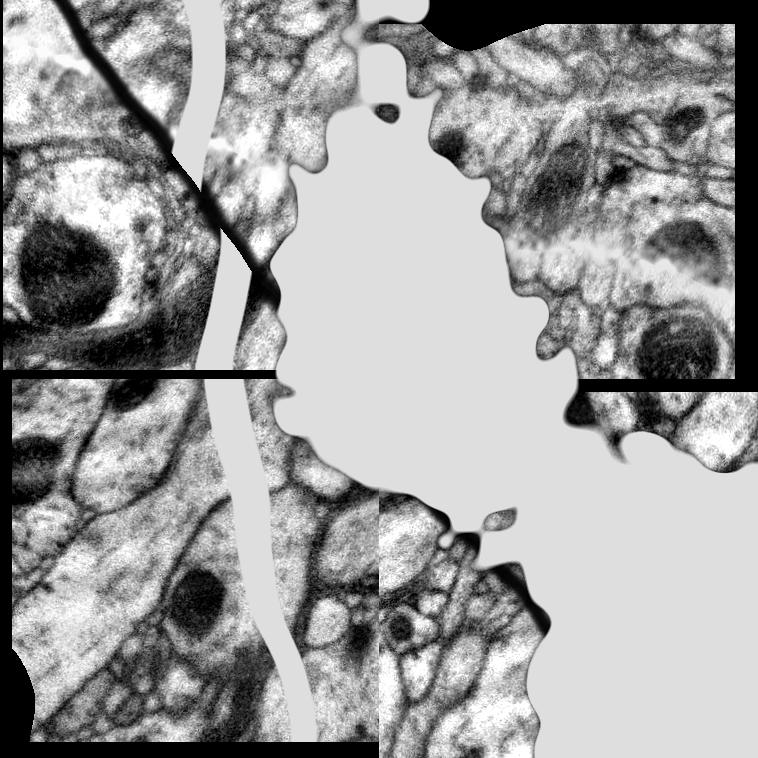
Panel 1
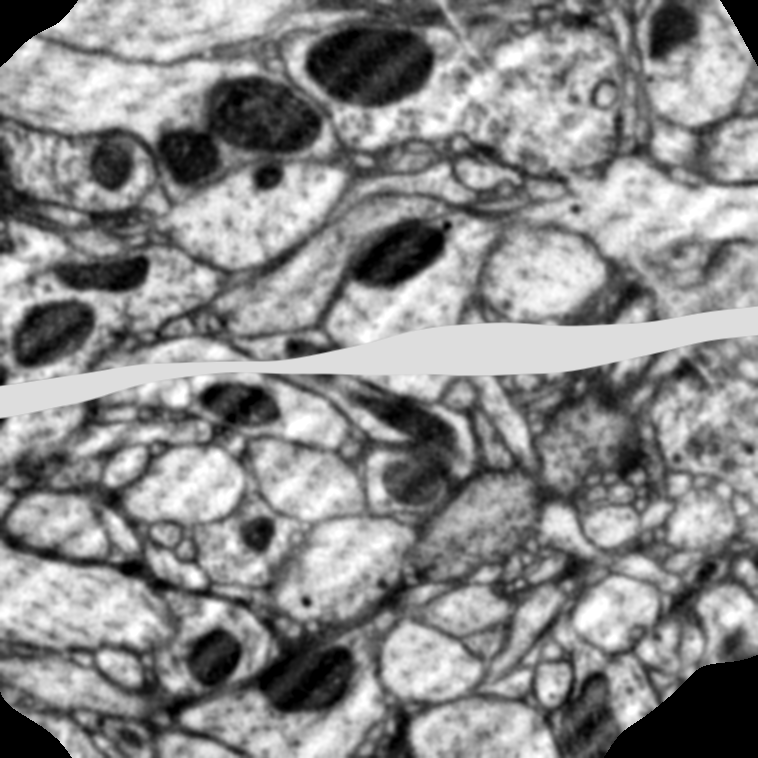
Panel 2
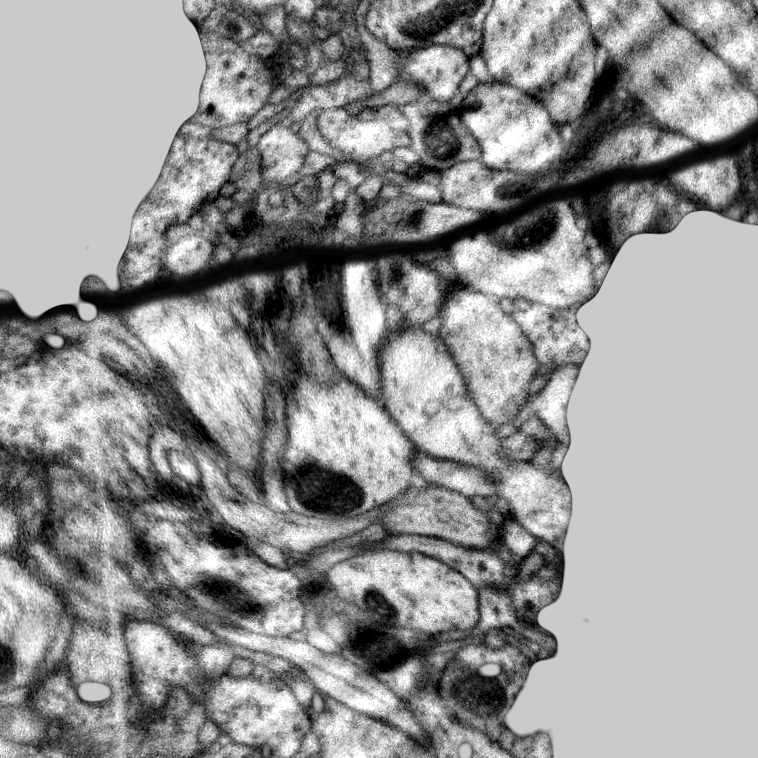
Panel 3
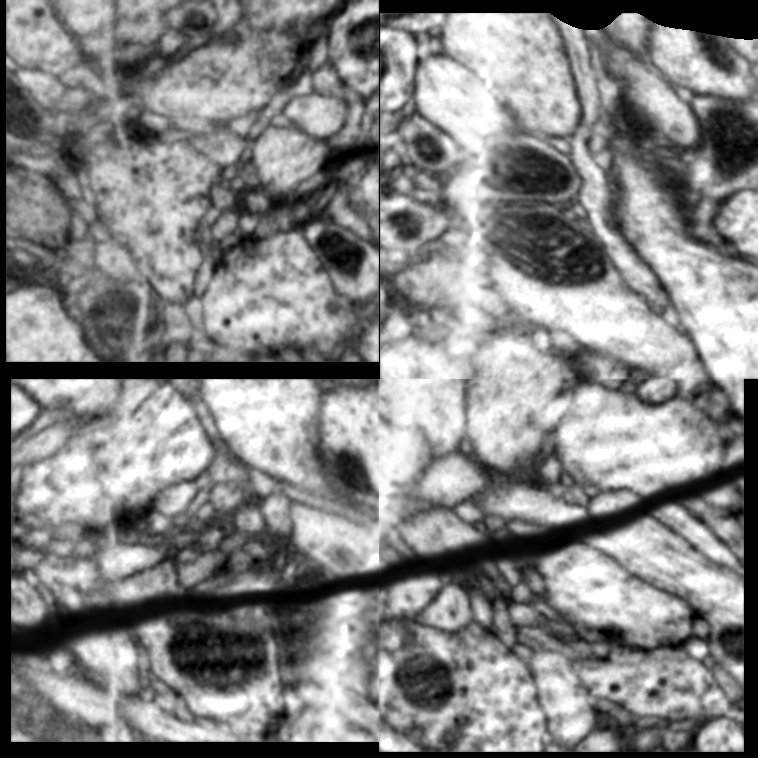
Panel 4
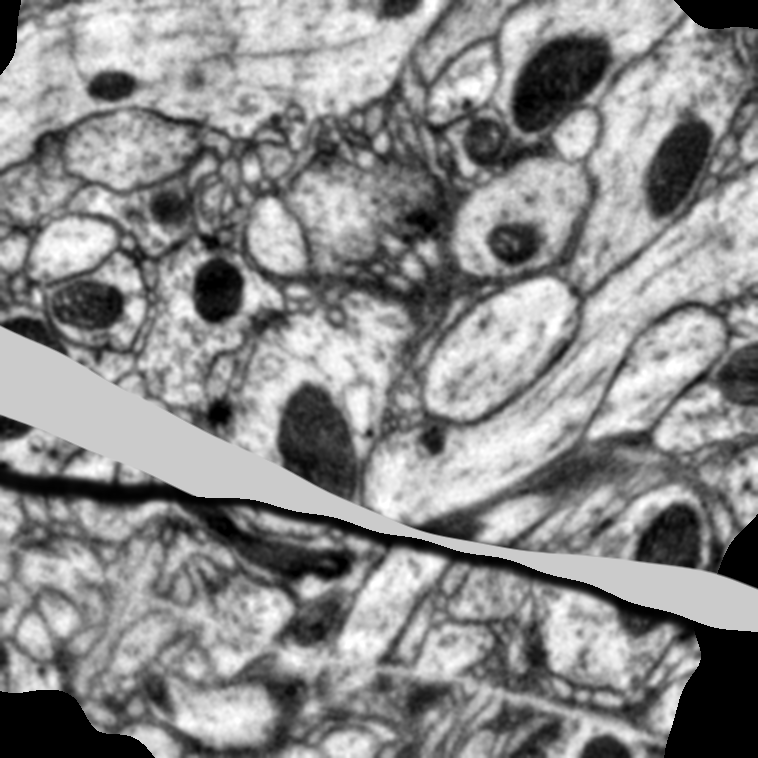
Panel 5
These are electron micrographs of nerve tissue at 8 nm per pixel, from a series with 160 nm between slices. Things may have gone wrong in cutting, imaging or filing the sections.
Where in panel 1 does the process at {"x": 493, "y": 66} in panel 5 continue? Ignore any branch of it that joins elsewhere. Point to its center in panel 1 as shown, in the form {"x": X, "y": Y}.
{"x": 417, "y": 672}

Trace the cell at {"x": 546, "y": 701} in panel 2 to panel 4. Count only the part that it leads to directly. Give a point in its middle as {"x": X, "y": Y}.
{"x": 372, "y": 40}

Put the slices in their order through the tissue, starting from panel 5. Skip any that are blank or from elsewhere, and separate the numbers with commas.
5, 1, 4, 3, 2

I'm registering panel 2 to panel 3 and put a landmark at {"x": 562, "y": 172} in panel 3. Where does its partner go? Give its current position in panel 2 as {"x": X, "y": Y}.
{"x": 373, "y": 675}

